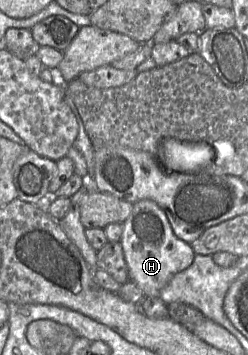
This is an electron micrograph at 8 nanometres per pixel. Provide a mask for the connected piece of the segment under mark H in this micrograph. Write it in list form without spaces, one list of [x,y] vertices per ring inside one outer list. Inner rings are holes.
[[[148,199],[133,204],[130,215],[123,222],[119,242],[127,264],[129,281],[134,282],[145,297],[159,296],[168,281],[178,272],[188,268],[196,255],[191,244],[174,234],[165,212],[157,203]]]

